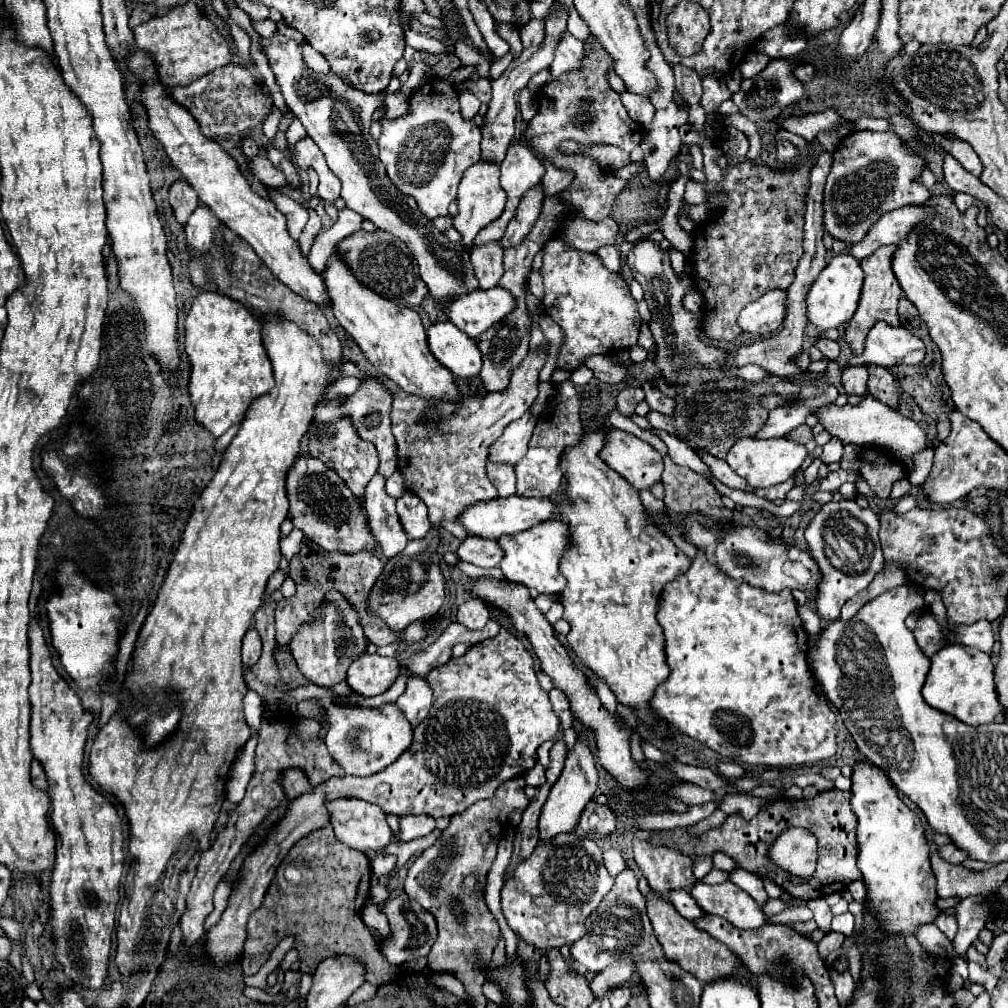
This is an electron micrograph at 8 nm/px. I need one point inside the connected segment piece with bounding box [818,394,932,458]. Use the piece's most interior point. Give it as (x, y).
(871, 422)

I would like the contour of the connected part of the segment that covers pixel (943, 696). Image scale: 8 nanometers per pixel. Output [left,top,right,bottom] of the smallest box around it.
[922,644,1002,726]

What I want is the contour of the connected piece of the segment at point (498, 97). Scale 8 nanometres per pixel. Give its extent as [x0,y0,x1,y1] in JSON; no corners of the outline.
[482,4,568,162]

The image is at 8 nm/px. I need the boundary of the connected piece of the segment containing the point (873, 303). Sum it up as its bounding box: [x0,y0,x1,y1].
[846,246,902,354]

